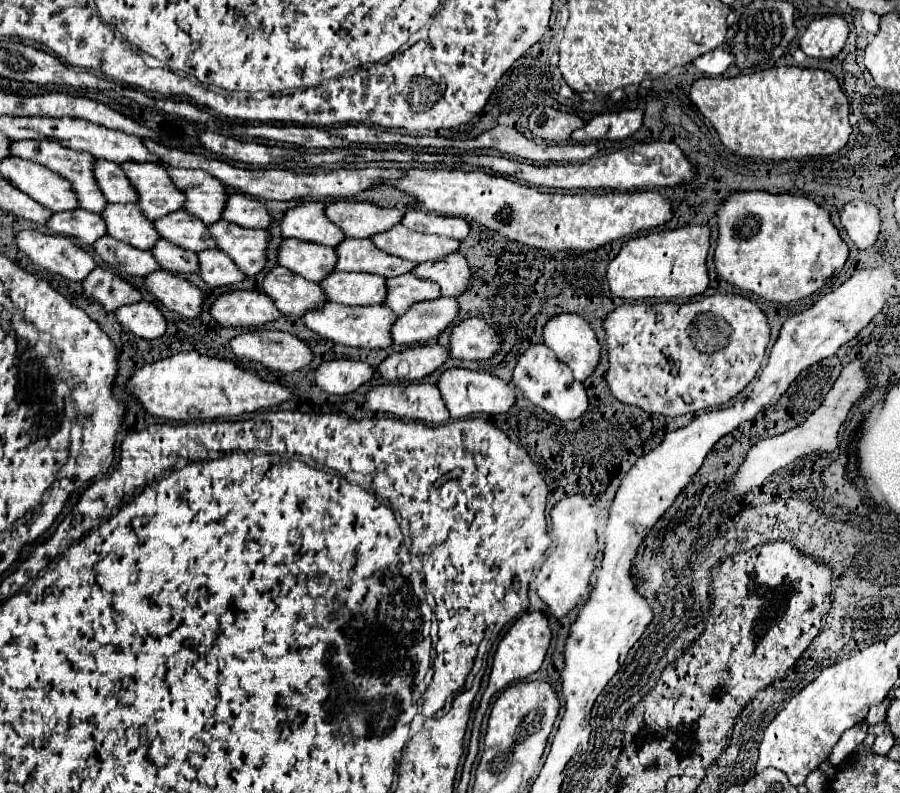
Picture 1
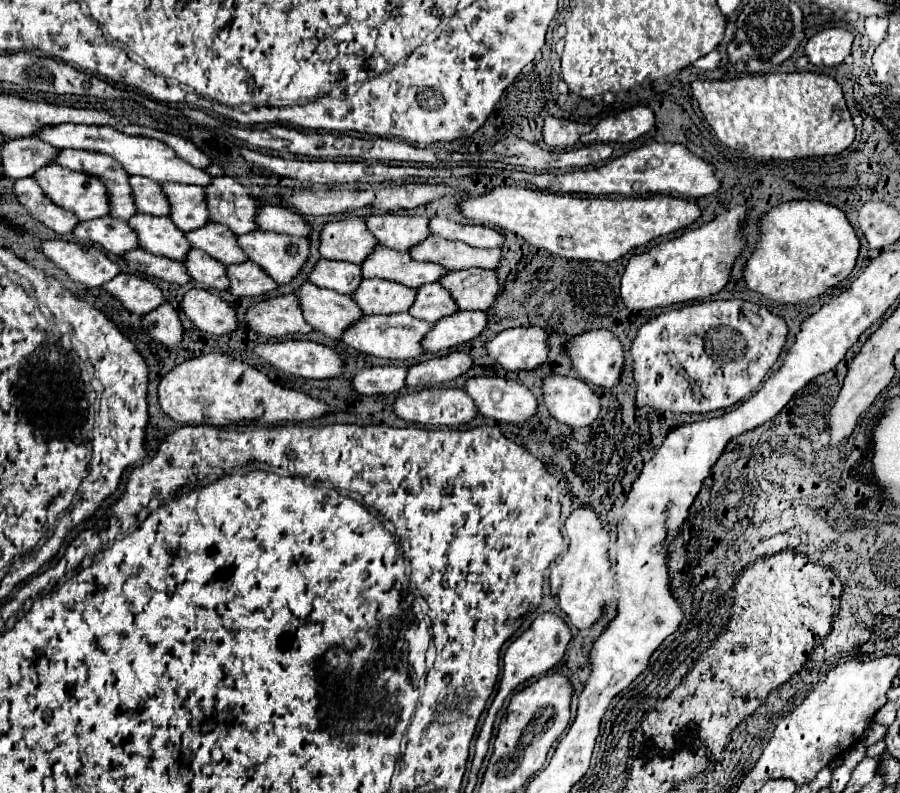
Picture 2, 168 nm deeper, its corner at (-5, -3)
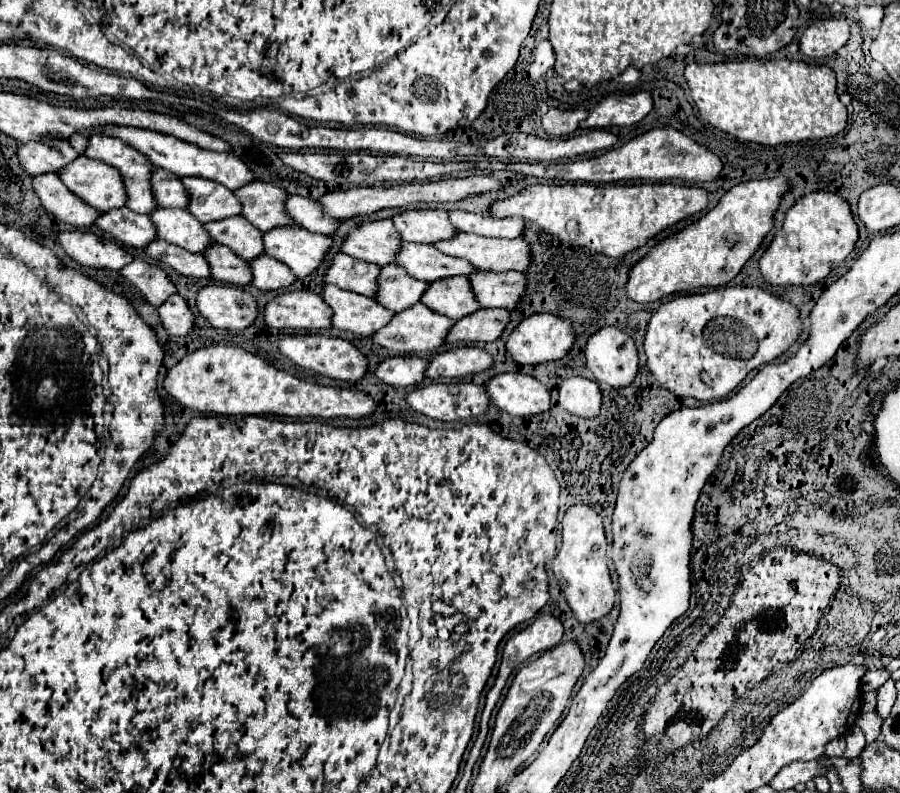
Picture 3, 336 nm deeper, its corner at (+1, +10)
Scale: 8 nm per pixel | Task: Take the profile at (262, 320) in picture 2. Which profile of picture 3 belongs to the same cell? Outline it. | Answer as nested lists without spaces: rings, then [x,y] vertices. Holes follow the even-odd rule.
[[[286,291],[266,303],[264,321],[274,329],[328,329],[330,309],[312,291]]]

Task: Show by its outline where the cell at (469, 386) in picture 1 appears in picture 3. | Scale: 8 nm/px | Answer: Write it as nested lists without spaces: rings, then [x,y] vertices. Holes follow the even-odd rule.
[[[500,373],[486,383],[490,401],[516,417],[530,417],[550,409],[548,389],[532,375]]]

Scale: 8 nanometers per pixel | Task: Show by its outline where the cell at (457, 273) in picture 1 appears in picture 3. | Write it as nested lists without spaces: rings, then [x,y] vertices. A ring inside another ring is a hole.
[[[472,271],[466,275],[474,291],[476,301],[482,307],[504,307],[514,309],[524,291],[526,279],[518,271]]]

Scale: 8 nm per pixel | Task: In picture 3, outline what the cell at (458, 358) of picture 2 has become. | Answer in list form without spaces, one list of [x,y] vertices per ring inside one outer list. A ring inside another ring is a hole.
[[[466,345],[466,347],[448,349],[436,355],[428,365],[430,365],[426,367],[428,379],[438,379],[438,377],[456,379],[456,377],[466,377],[470,373],[488,369],[492,365],[492,357],[478,347]]]

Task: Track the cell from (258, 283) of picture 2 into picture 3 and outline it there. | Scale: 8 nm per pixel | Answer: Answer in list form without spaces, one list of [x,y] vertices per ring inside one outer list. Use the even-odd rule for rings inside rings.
[[[266,253],[256,259],[250,259],[248,263],[250,263],[250,271],[252,271],[252,285],[258,289],[264,289],[264,291],[280,289],[280,287],[288,287],[296,281],[292,271],[284,263],[276,261],[274,257],[270,257]]]

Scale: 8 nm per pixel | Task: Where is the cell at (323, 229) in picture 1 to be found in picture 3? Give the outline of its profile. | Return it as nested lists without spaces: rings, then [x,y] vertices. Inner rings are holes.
[[[390,219],[364,221],[344,237],[340,251],[354,259],[370,261],[384,267],[386,263],[394,261],[394,251],[398,251],[398,243],[402,243],[402,239],[394,231]]]

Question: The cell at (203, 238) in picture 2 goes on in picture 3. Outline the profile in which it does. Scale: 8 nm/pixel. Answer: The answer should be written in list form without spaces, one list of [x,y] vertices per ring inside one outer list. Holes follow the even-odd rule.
[[[240,215],[204,223],[204,229],[212,241],[230,247],[242,259],[254,259],[264,253],[262,233]]]

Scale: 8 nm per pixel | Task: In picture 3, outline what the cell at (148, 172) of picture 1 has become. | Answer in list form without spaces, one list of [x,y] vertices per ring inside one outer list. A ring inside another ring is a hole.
[[[182,177],[180,181],[190,197],[188,211],[200,223],[218,221],[240,213],[240,203],[234,199],[234,193],[220,183],[202,177]]]

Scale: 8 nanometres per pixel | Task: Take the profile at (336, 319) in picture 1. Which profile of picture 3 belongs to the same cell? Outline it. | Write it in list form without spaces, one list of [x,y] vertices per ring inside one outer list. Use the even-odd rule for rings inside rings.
[[[416,303],[414,307],[396,313],[388,325],[372,335],[372,341],[396,353],[430,351],[444,343],[446,329],[450,329],[452,323],[452,319],[430,311],[422,303]]]

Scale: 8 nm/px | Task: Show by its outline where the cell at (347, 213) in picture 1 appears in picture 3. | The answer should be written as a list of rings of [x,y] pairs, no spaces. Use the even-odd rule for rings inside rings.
[[[416,209],[404,211],[392,217],[396,231],[402,241],[414,243],[434,243],[440,239],[450,239],[454,227],[448,221],[448,213],[442,209]]]

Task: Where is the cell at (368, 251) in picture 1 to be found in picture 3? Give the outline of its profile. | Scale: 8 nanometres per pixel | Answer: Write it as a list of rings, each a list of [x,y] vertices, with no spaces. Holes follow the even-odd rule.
[[[402,243],[400,251],[396,253],[394,263],[402,267],[408,275],[422,281],[452,277],[452,275],[468,275],[474,267],[468,261],[458,257],[450,257],[432,245],[418,245],[418,243]]]

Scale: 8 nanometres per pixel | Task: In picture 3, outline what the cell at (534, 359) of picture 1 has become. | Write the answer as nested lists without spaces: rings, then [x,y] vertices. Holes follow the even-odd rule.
[[[568,377],[558,387],[558,405],[580,417],[596,417],[602,405],[602,393],[596,381],[586,377]]]

